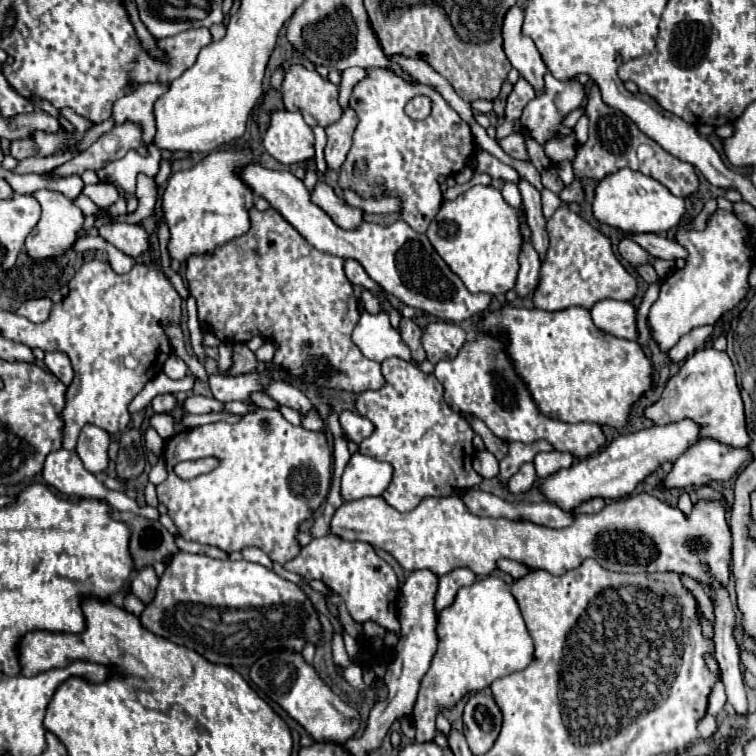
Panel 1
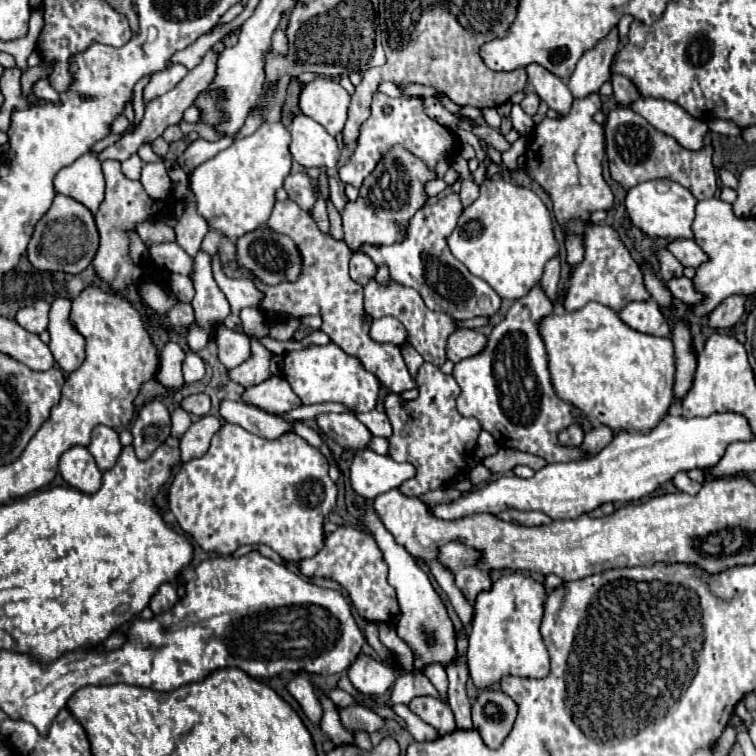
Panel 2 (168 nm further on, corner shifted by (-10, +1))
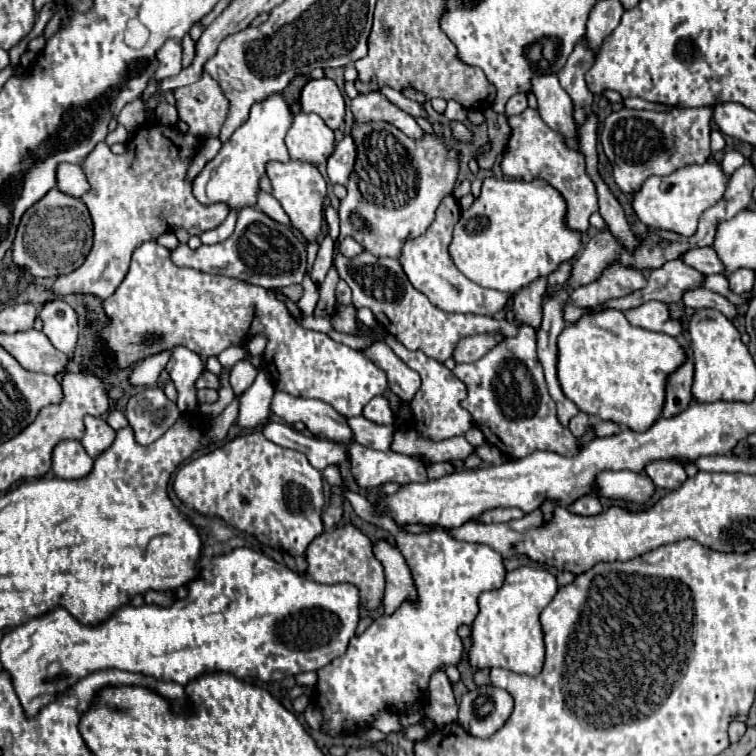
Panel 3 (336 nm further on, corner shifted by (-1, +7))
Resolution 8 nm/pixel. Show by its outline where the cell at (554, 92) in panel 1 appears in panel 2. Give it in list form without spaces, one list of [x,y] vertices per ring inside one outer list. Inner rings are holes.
[[[614,27],[606,37],[602,37],[602,41],[598,41],[596,47],[580,57],[576,71],[568,79],[568,87],[574,97],[586,97],[590,93],[596,93],[602,83],[610,79],[610,65],[618,49],[618,29]]]

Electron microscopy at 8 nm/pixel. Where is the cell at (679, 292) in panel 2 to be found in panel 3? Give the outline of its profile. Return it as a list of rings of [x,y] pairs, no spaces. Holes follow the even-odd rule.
[[[695,287],[695,289],[685,291],[683,303],[685,303],[685,307],[691,307],[691,309],[715,309],[715,311],[721,311],[729,319],[735,317],[735,307],[725,297],[713,293],[705,287]]]

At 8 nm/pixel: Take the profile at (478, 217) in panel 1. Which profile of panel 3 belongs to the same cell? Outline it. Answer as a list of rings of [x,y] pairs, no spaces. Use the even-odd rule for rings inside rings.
[[[485,177],[481,195],[473,201],[473,205],[461,213],[453,241],[449,245],[449,255],[457,269],[479,283],[481,287],[497,289],[513,295],[521,287],[529,285],[537,277],[547,277],[551,271],[559,267],[559,263],[577,255],[581,247],[581,233],[573,233],[565,227],[565,201],[563,197],[543,181],[517,181],[517,179],[497,179]]]

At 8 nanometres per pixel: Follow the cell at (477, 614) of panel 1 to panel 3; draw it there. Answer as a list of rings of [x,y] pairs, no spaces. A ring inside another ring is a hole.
[[[519,567],[505,575],[499,589],[479,595],[479,615],[471,625],[469,665],[473,669],[503,667],[513,673],[539,675],[545,659],[543,633],[539,625],[539,613],[557,593],[555,575],[537,567]]]

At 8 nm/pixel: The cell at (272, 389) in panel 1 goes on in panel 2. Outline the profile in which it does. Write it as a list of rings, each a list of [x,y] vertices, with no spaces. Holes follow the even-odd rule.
[[[324,413],[316,417],[320,429],[344,449],[368,449],[372,433],[352,413]]]

